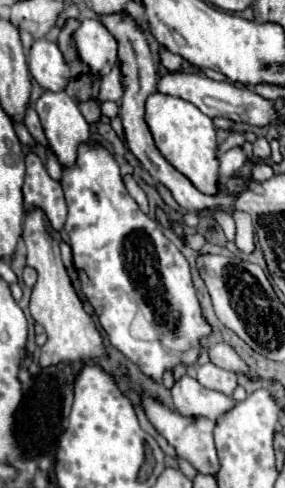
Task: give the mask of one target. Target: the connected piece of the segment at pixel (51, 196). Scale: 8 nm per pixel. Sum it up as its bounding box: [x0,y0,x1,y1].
[24,152,66,230]

